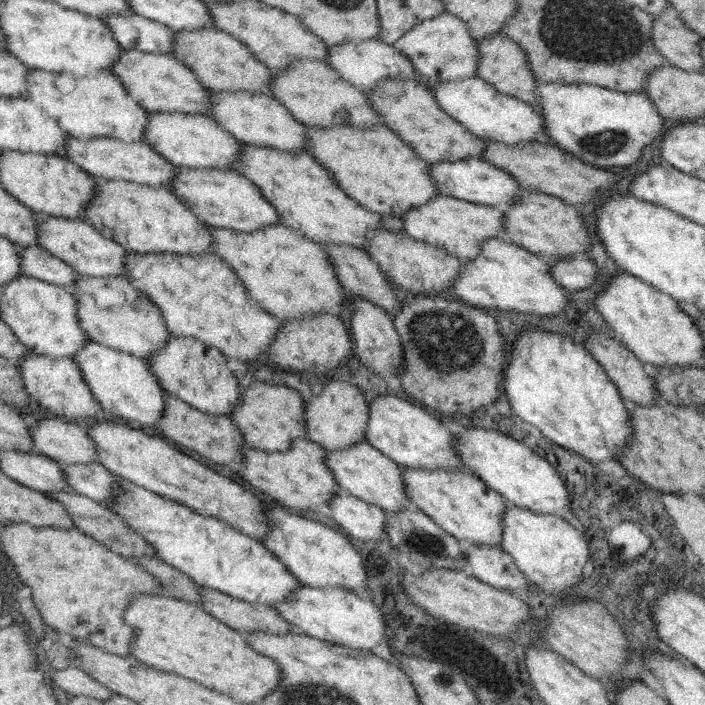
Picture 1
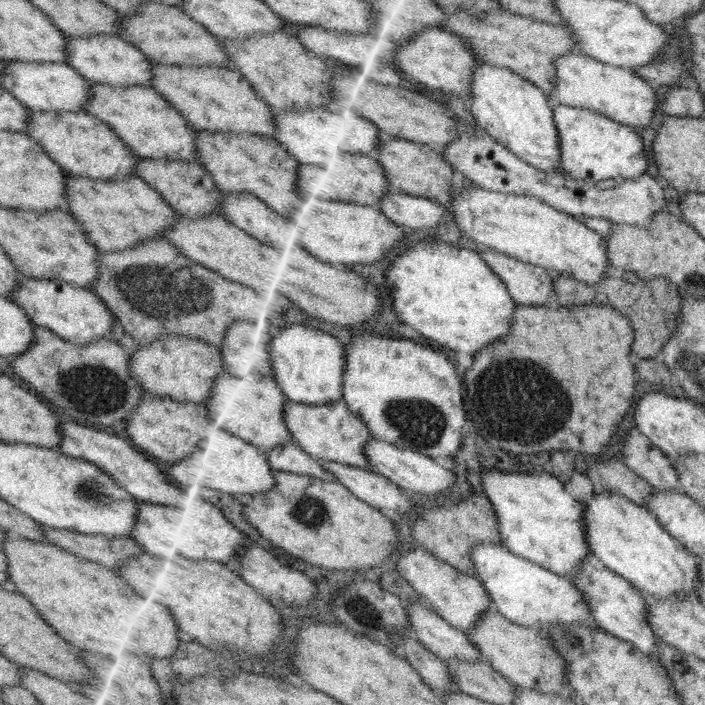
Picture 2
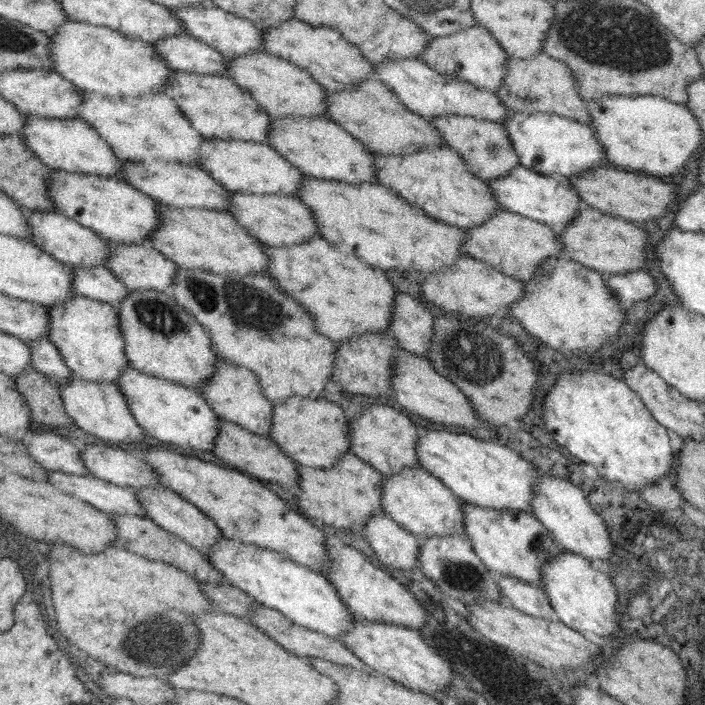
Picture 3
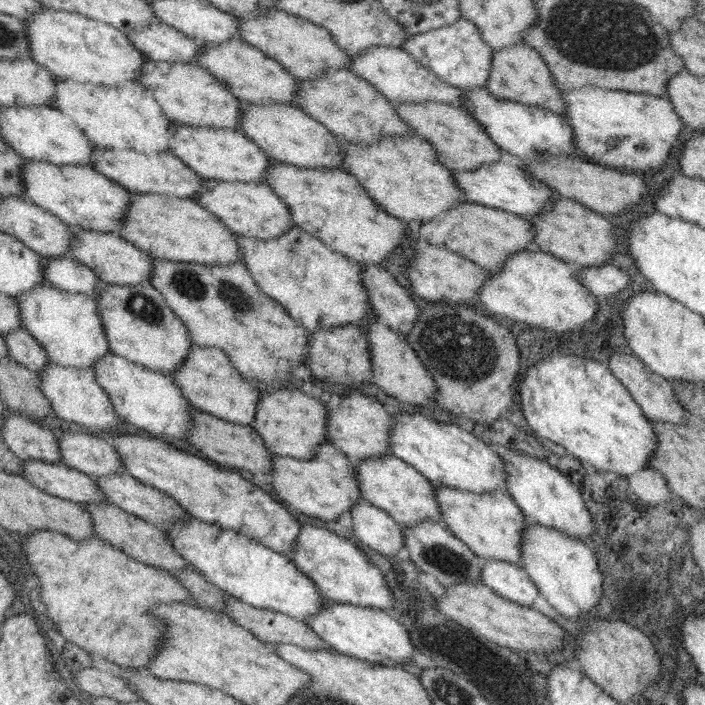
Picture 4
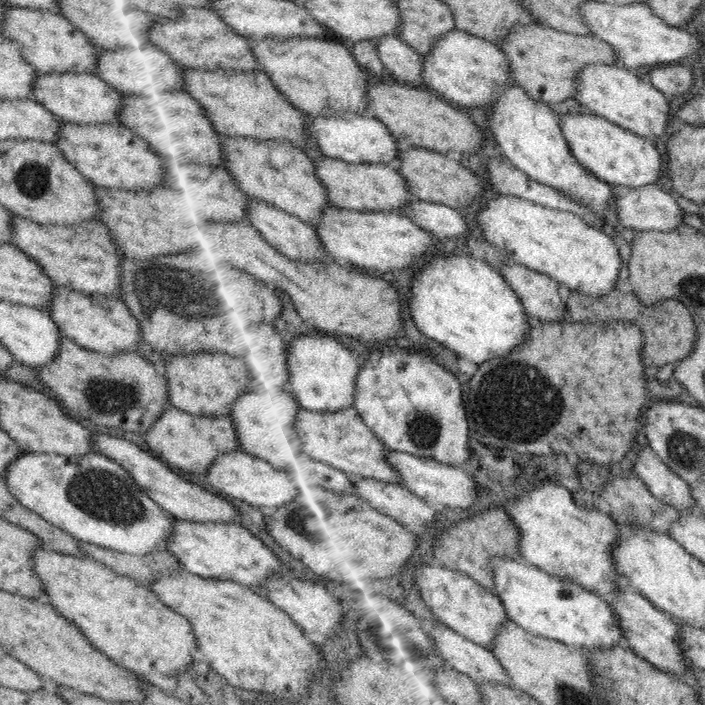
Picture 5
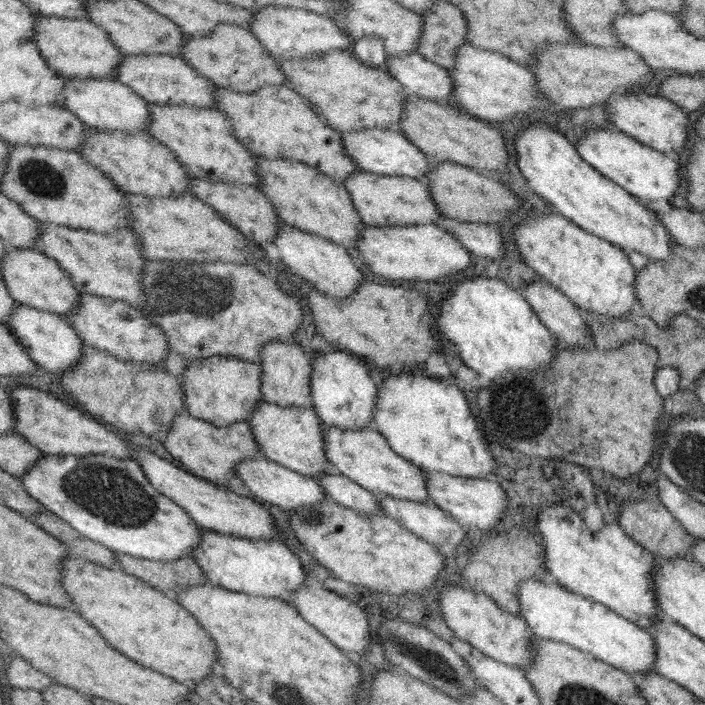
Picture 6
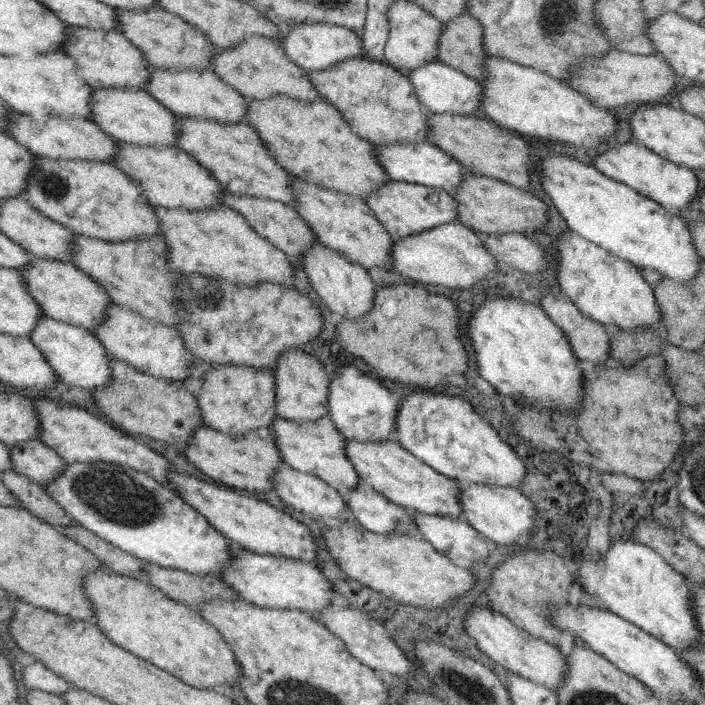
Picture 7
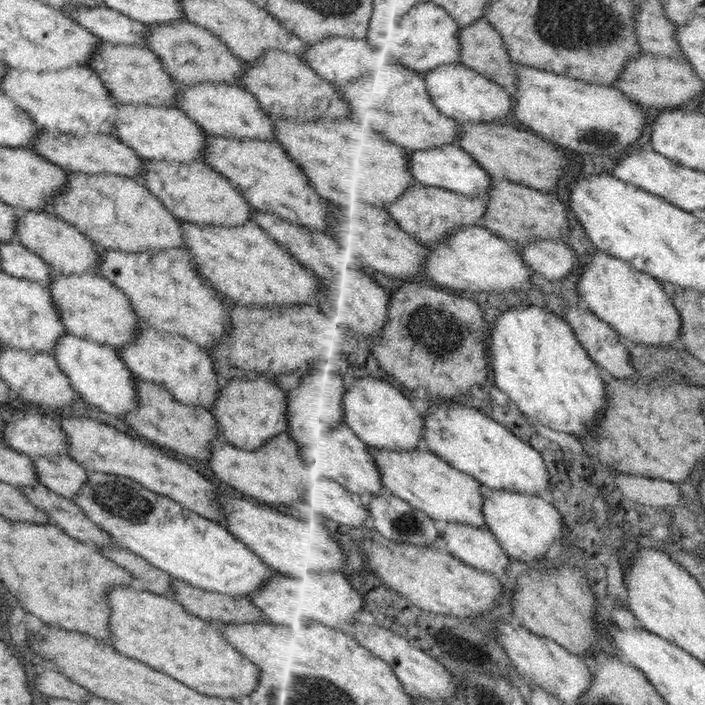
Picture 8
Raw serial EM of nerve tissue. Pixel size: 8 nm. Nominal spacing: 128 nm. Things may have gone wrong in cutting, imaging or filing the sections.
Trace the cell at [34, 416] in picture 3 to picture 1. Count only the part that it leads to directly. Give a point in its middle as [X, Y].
[0, 378]

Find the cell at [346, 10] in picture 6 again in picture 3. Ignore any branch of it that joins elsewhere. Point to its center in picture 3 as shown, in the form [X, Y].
[472, 55]

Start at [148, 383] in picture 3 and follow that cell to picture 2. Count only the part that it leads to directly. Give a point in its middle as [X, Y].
[6, 331]

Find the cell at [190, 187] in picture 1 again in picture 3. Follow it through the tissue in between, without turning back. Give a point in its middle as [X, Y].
[274, 220]

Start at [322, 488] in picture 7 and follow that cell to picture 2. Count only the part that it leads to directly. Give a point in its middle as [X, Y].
[221, 462]

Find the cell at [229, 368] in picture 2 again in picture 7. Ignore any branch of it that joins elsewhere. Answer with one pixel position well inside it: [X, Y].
[302, 395]

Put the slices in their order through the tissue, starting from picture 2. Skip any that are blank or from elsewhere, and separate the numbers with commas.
2, 5, 6, 7, 8, 1, 4, 3

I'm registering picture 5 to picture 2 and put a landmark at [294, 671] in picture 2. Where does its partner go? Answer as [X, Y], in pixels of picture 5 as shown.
[294, 680]

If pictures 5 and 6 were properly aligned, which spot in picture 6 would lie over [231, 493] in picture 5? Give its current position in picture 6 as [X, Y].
[229, 488]

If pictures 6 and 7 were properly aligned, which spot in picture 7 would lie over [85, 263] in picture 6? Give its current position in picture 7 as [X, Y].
[85, 263]

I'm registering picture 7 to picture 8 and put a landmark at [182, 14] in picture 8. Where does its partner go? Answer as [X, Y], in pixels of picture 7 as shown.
[183, 9]

